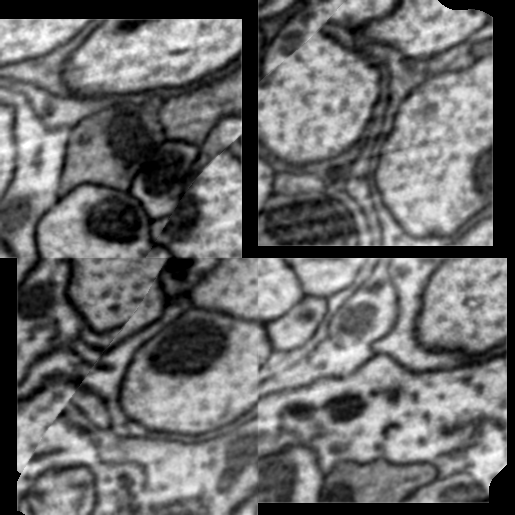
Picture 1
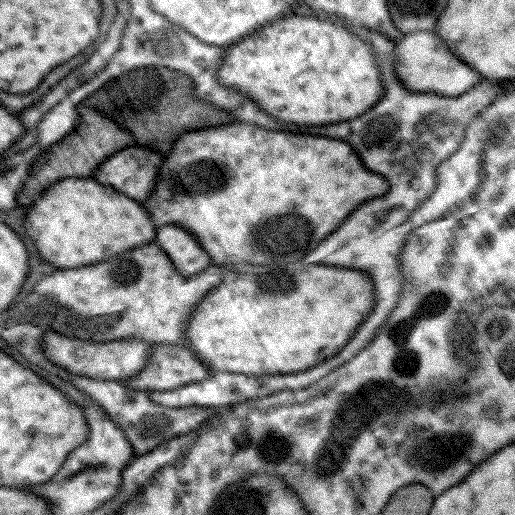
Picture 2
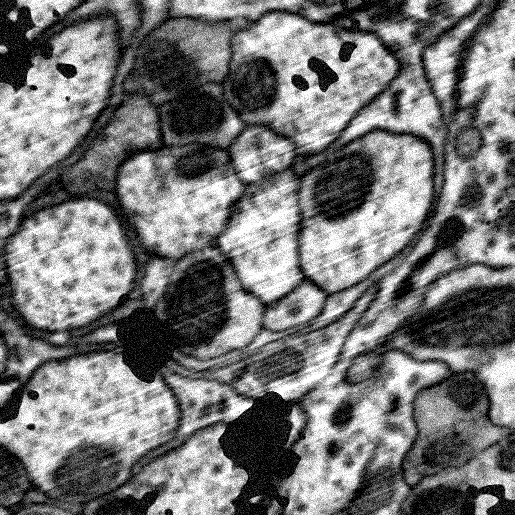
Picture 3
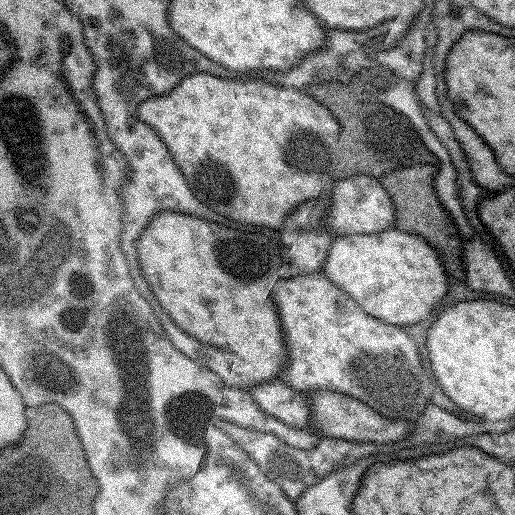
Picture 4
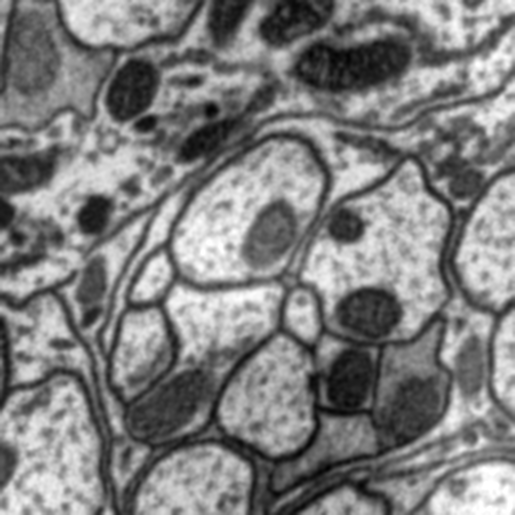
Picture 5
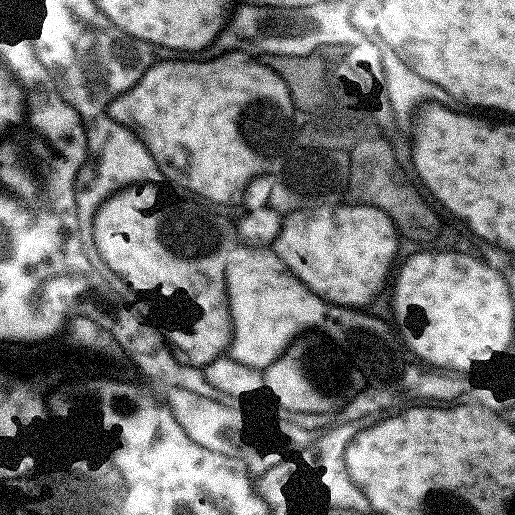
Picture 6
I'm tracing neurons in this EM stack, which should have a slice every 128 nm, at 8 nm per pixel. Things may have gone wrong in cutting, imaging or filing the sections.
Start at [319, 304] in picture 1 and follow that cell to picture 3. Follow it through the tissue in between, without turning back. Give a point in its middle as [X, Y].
[301, 307]

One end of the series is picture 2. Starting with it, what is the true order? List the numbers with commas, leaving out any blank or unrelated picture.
2, 4, 5, 6, 3, 1

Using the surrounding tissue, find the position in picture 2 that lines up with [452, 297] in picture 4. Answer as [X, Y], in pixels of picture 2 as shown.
[32, 222]

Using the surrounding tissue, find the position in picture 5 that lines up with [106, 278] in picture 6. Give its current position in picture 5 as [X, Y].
[250, 132]

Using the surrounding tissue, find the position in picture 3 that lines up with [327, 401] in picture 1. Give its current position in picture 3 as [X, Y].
[369, 350]

